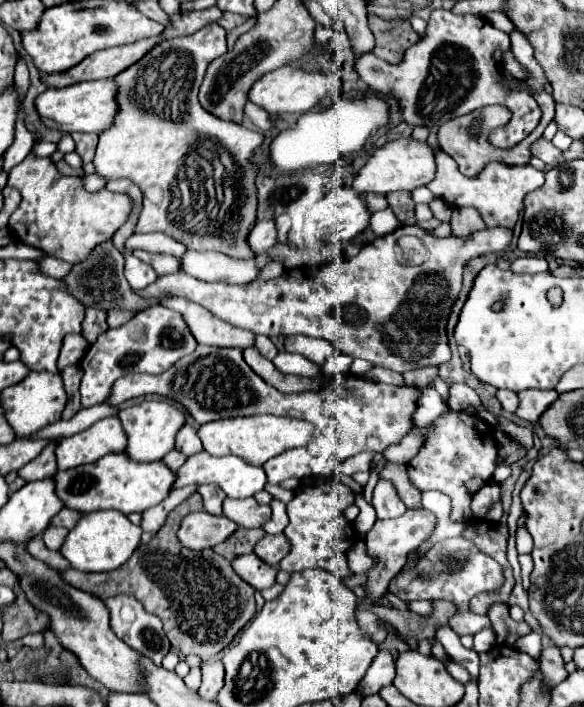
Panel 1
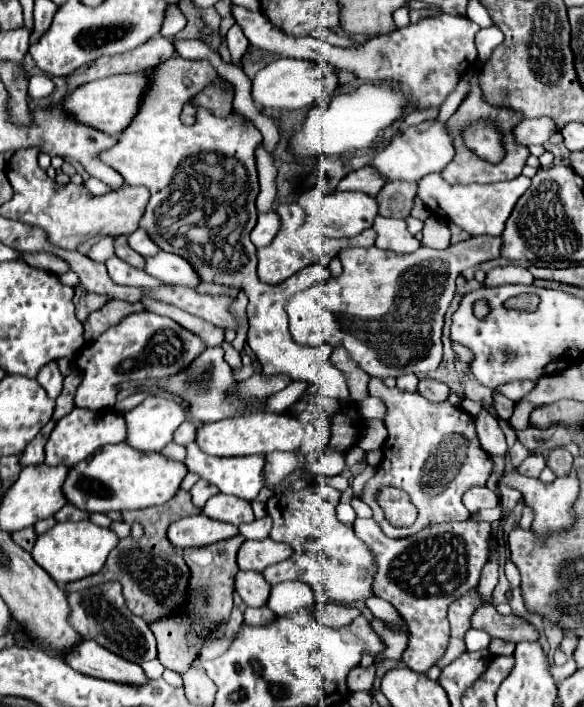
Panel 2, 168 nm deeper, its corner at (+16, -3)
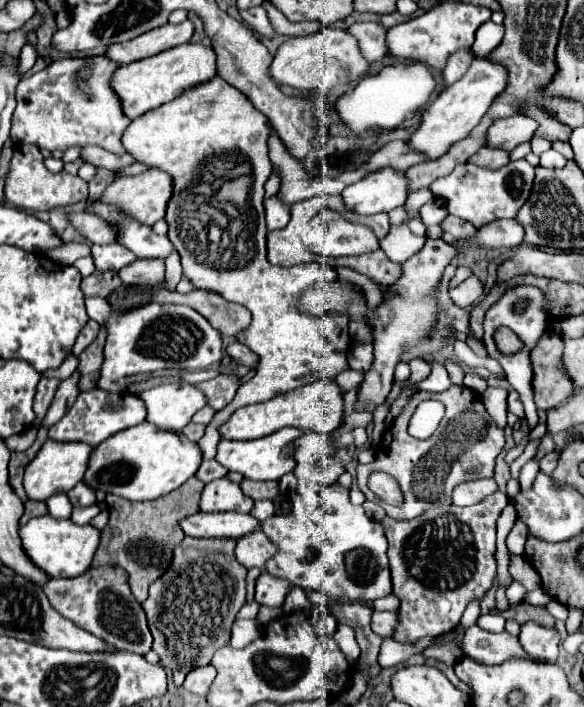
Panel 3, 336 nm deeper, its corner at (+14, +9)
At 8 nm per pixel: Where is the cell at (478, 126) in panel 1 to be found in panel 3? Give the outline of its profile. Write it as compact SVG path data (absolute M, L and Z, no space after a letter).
M482 147L478 153L474 153L468 163L474 163L478 167L488 167L488 169L500 169L508 163L508 153L502 149L492 149L492 147Z

